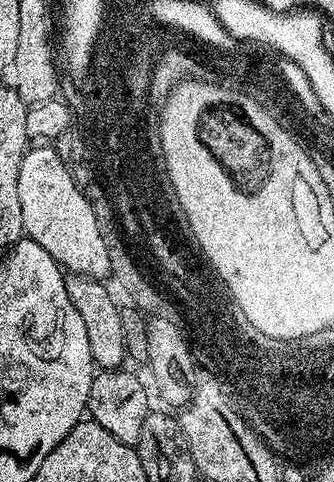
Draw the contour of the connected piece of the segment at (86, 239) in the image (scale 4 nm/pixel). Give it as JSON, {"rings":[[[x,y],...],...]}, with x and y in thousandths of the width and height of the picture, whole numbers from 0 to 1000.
{"rings":[[[156,301],[108,303],[72,320],[66,351],[54,351],[54,417],[66,417],[72,488],[114,500],[195,564],[320,581],[335,568],[329,517],[272,417],[228,378],[195,324],[180,324]]]}

